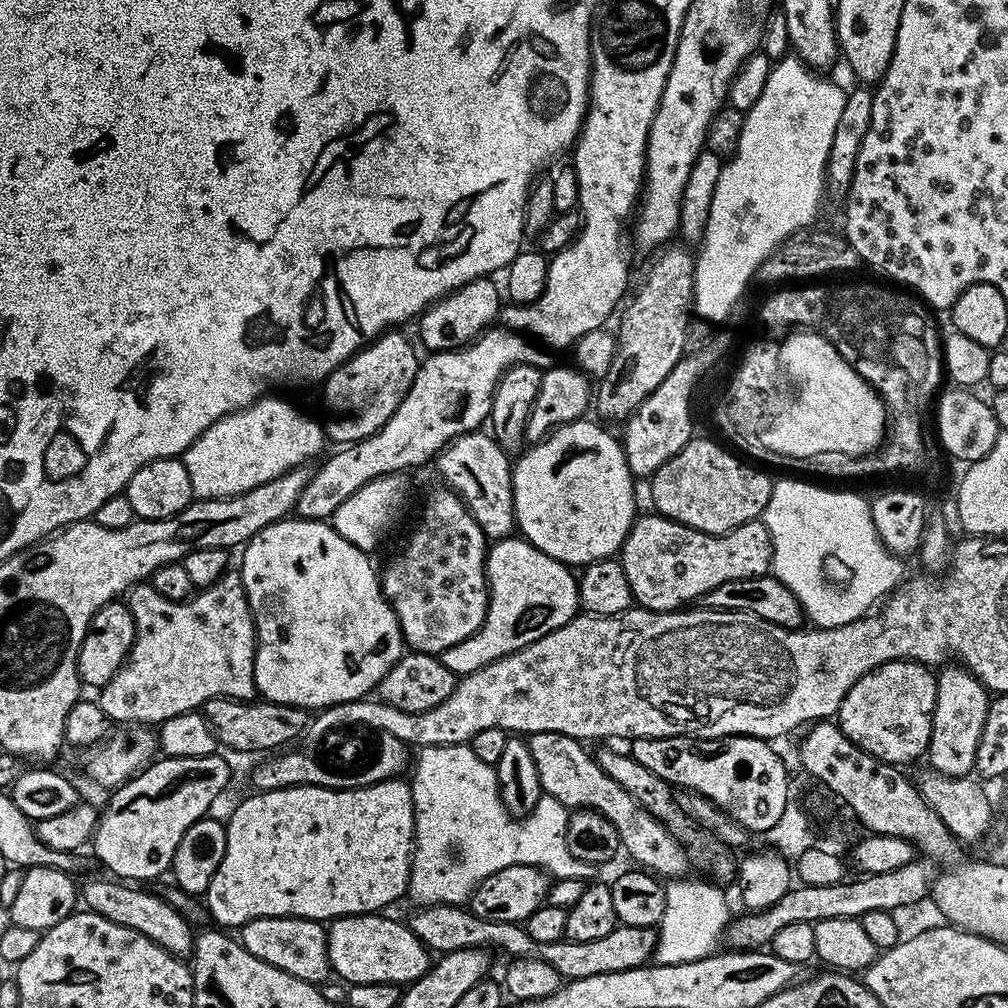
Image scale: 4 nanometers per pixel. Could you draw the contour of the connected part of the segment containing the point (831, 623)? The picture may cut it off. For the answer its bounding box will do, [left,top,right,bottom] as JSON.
[762,482,906,628]

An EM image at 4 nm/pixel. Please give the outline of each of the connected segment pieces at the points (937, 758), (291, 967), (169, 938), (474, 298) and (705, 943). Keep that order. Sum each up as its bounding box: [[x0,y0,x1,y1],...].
[[926,666,989,776],[238,916,330,986],[78,878,194,958],[418,276,502,353],[655,878,728,964]]

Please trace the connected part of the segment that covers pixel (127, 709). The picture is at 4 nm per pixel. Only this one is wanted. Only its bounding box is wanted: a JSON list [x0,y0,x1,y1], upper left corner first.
[98,570,258,726]

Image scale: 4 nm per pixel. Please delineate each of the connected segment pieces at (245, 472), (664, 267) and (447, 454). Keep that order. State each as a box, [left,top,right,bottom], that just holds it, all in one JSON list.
[[182,394,326,500],[594,246,695,422],[434,431,517,541]]

